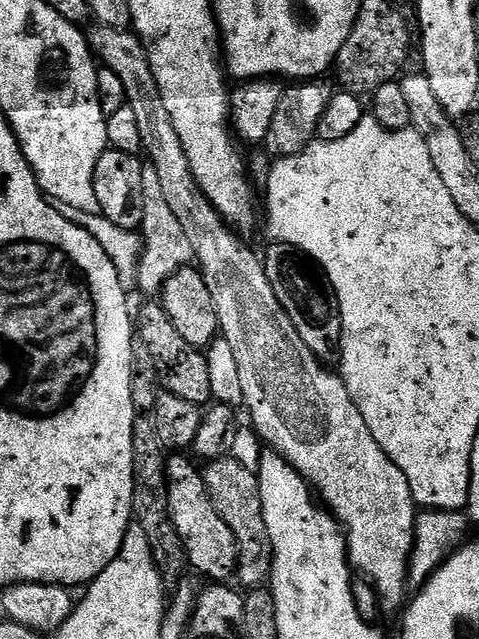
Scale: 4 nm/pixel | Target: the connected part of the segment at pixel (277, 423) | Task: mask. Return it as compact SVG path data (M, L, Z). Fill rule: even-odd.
M103 24L93 27L86 34L88 44L95 57L106 69L117 74L118 80L122 80L122 88L126 88L126 104L134 108L138 129L142 132L143 153L148 154L147 161L158 172L166 204L170 204L170 210L174 212L174 216L178 216L182 228L186 228L195 265L206 280L206 288L210 288L212 303L218 312L220 334L228 341L234 357L238 359L244 406L252 417L251 428L265 447L277 450L296 469L346 531L351 569L367 579L379 594L381 611L385 615L392 614L395 610L403 611L406 606L404 589L409 589L410 586L408 561L412 558L412 545L416 542L418 507L406 476L402 476L402 468L398 468L398 464L394 464L394 460L390 460L390 456L382 452L378 440L374 440L370 428L366 428L366 420L362 420L362 412L358 412L354 400L350 400L350 392L344 379L339 373L332 371L331 374L328 371L331 369L316 358L314 352L306 348L302 336L298 336L286 308L282 308L278 296L274 296L274 288L264 271L261 255L255 254L236 235L239 233L221 218L208 197L200 191L190 168L190 160L186 160L186 152L182 152L182 140L178 140L178 132L174 132L174 124L170 124L170 116L162 105L162 96L158 92L154 72L150 72L148 57L140 39L131 29L119 30Z

